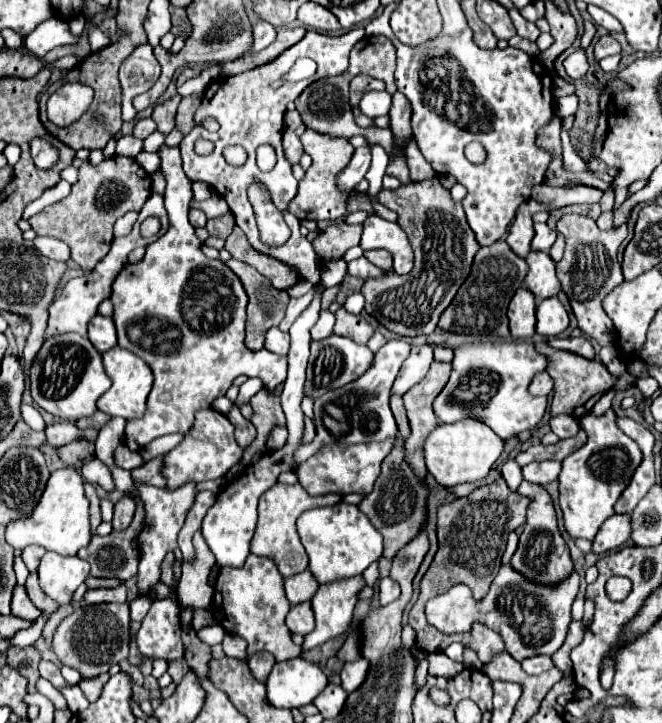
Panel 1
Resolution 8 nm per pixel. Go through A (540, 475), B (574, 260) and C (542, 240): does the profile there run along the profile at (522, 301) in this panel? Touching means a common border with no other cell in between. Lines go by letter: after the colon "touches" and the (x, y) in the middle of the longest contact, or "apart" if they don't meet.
A: apart
B: apart
C: apart

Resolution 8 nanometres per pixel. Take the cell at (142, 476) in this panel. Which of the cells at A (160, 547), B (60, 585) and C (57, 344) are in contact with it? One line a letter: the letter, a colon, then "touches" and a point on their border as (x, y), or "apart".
A: touches (150, 484)
B: apart
C: apart

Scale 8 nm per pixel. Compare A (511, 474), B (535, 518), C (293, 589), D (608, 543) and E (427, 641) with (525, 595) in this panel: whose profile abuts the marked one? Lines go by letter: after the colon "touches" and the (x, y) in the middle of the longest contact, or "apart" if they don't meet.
A: apart
B: touches (538, 582)
C: apart
D: apart
E: touches (474, 622)

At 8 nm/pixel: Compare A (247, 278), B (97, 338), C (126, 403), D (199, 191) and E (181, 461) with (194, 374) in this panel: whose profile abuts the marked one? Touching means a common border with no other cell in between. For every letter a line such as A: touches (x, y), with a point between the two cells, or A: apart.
A: touches (245, 309)
B: touches (115, 330)
C: touches (152, 375)
D: touches (191, 189)
E: touches (194, 416)

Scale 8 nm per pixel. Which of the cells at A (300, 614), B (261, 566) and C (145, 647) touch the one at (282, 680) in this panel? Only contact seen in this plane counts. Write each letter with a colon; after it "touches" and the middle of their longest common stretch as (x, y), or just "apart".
A: apart
B: touches (288, 659)
C: apart

